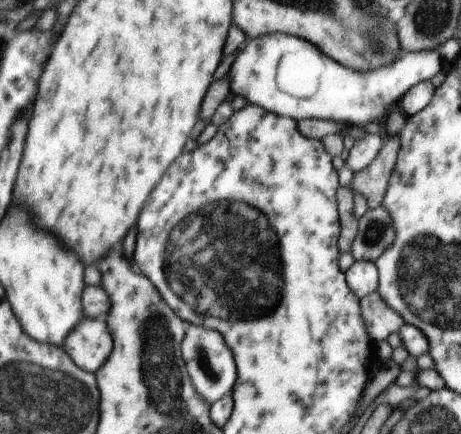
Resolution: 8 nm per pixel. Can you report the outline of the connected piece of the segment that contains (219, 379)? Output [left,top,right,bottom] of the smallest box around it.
[182,324,239,404]

